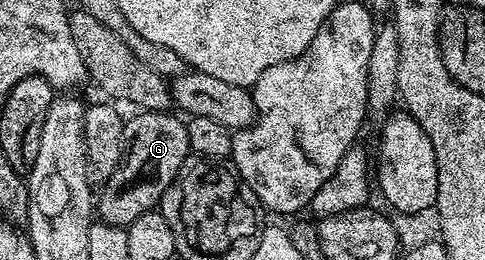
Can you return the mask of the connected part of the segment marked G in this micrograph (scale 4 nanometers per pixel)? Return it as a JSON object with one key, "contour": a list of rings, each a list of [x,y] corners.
{"contour":[[[148,110],[135,115],[134,119],[126,122],[122,163],[101,187],[102,195],[96,198],[97,217],[110,226],[125,228],[144,212],[155,209],[192,154],[186,122],[181,117],[173,118],[173,113],[161,110]]]}

